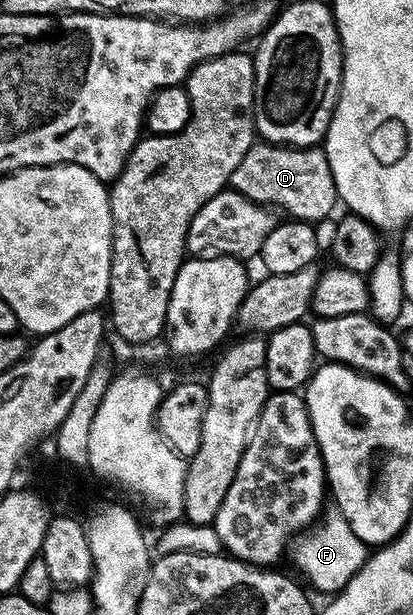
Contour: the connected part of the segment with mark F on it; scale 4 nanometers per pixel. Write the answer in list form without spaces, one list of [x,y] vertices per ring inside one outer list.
[[[328,508],[315,524],[291,543],[290,558],[291,554],[293,564],[308,577],[313,591],[321,590],[327,596],[335,596],[368,563],[370,547],[358,536],[358,532],[354,532],[354,528],[350,528],[350,520],[346,520],[341,510]]]

